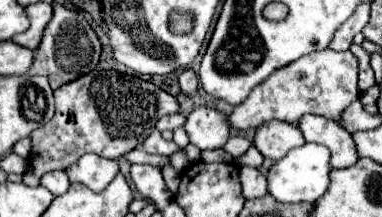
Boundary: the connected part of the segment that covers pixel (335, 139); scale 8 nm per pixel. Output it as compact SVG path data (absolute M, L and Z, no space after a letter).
M305 114L299 120L299 130L303 132L305 142L315 142L331 150L333 168L347 168L357 162L359 156L355 152L355 144L349 132L343 126L335 124L335 120L327 120L315 114Z

